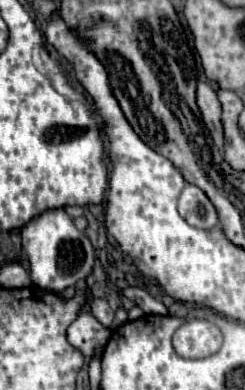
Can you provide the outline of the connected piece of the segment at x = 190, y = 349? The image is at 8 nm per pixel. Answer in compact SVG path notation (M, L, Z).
M192 320L182 324L174 334L174 350L184 358L206 358L206 352L216 352L222 346L220 330L206 320Z

